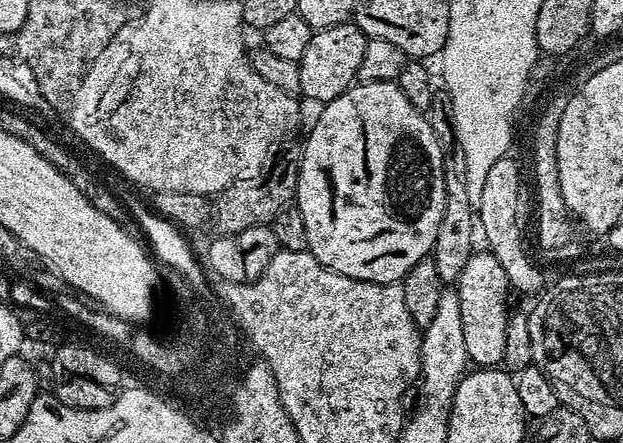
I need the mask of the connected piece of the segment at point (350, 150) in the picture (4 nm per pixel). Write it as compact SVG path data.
M398 81L394 82L359 82L352 84L348 90L341 96L337 96L331 102L326 103L322 107L323 110L319 114L319 119L315 122L315 127L311 130L311 135L307 138L307 143L301 146L301 157L299 159L299 179L297 180L297 188L295 189L294 205L299 207L301 216L305 219L305 232L307 236L307 249L311 251L311 255L319 261L326 270L337 272L341 276L349 276L353 280L361 280L362 282L376 282L382 286L390 286L392 284L402 283L406 274L410 272L422 258L428 257L434 251L435 241L437 240L437 230L441 228L441 218L445 216L445 206L447 204L447 196L445 194L445 168L443 167L443 149L441 144L437 144L437 136L433 136L433 128L429 128L429 120L424 111L413 108L413 104L409 104L409 100L405 100L405 92L401 92Z

